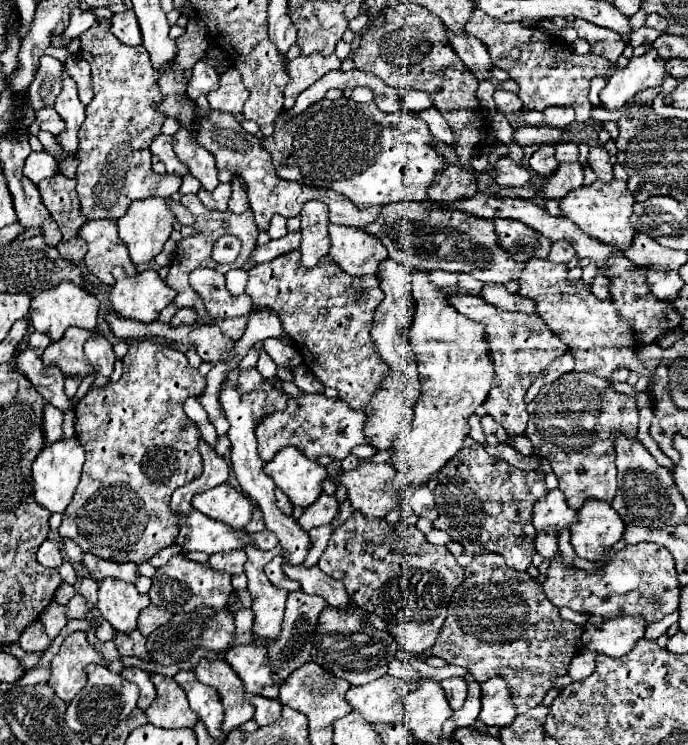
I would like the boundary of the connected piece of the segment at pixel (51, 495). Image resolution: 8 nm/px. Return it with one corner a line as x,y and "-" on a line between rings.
73,437
73,439
61,439
61,441
55,441
53,445
45,447
37,459
33,461
33,497
35,501
53,511
53,513
63,513
65,507
71,503
73,499
73,493
75,493
75,487
79,483
79,477
81,477
81,467
85,463
85,451
83,447
79,445
79,441

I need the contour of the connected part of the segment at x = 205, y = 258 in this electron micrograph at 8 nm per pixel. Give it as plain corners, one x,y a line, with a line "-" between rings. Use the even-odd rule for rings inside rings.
183,195
183,197
181,197
181,203
195,215
195,223
193,223
195,233
189,235
189,237
183,237
183,239
177,243
177,255
175,255
173,263
171,263
171,269
169,269
169,275
167,275
165,283
177,291
177,297
175,297
173,303
175,303
179,309
183,309
183,307
193,309
193,311
197,313
197,321
195,321
195,323
203,323
203,325
205,325
207,319
211,319
211,317
209,317
209,315
203,315
201,299
199,299
199,295
195,295
195,291
191,291
191,287
189,287
189,281
187,281
187,279
189,279
189,273
191,273
193,269
197,269
197,267
211,267
211,269
215,269
215,271
219,271
219,273
227,273
227,271
231,271
231,269
241,267
241,265
247,261
247,257
251,255
251,251
257,247
257,225
255,225
255,217
253,217
253,211
251,211
251,209
247,209
245,213
239,213
239,215
237,215
237,213
231,213
231,211
227,211
227,213
221,213
221,211
207,211
207,209
199,203
199,197
197,197
197,195
-
227,233
237,235
237,237
241,239
243,247
241,247
241,253
239,253
239,257
237,257
235,263
231,263
231,265
219,265
219,263
215,263
215,261
211,259
211,247
213,247
213,243
215,243
219,237
223,237
223,235
227,235

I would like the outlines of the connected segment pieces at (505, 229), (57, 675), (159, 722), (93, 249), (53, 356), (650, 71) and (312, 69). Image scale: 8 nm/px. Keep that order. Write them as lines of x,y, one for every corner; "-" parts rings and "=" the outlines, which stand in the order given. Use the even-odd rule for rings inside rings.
489,219
495,225
499,247
509,253
515,263
529,263
531,259
547,259
551,241
543,239
537,231
531,231
525,223
515,223
515,219
=
75,631
69,637
65,637
59,653
53,657
51,677
47,685
55,691
59,699
69,703
87,683
85,665
89,663
105,663
105,661
89,645
87,635
83,631
=
153,673
151,683
157,689
157,697
145,711
149,723
167,729
193,727
197,723
197,715
189,709
185,691
173,681
173,677
=
97,219
87,221
79,237
87,243
89,251
83,257
87,269
105,285
113,285
115,279
111,275
113,267
123,267
127,275
135,275
137,269
129,259
125,243
117,235
117,221
115,219
=
69,327
65,335
51,343
41,359
43,363
55,363
61,367
63,375
89,375
93,373
91,363
87,363
87,357
83,353
83,343
93,337
95,329
79,329
79,327
=
649,49
645,55
629,59
627,67
613,71
601,91
601,105
607,109
619,109
633,99
637,91
659,87
667,75
667,59
659,57
655,49
=
319,53
315,55
307,55
307,57
295,57
291,59
285,69
289,75
289,85
285,87
283,95
285,95
285,109
291,109
297,95
301,91
305,91
309,85
313,85
317,79
321,79
325,73
339,69
341,61
335,55
323,57

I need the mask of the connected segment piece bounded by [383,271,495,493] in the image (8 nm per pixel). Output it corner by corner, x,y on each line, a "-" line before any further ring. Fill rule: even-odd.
425,271
413,273
411,295
415,313
405,333
409,345
415,349
421,395
413,405
411,427
393,437
393,455
389,461
395,477
383,485
383,493
423,487
433,473
457,455
469,433
467,419
485,401
495,377
481,323
457,313
447,303
447,293
435,287

